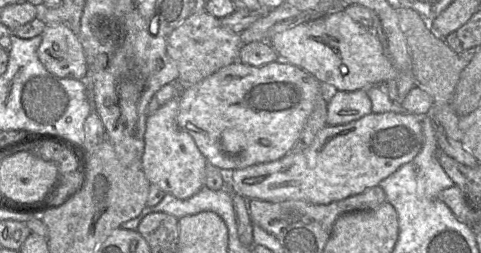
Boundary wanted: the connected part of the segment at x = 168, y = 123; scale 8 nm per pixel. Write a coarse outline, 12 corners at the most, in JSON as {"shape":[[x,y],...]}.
{"shape":[[179,97],[146,119],[141,169],[178,199],[207,160],[177,123]]}

